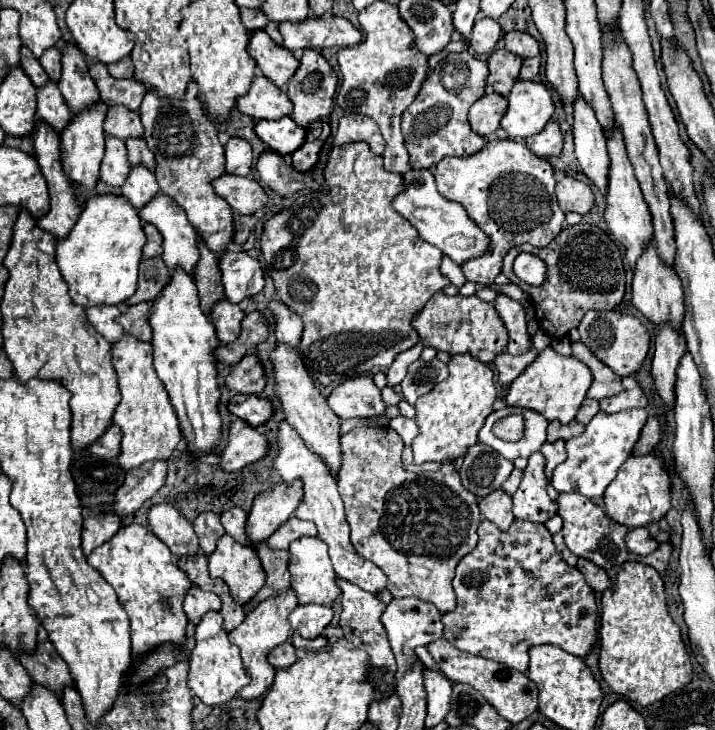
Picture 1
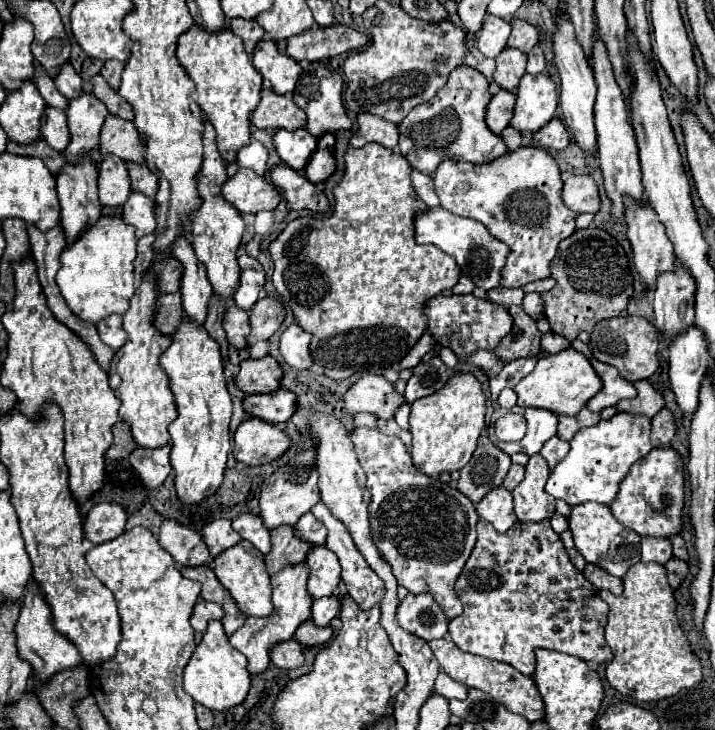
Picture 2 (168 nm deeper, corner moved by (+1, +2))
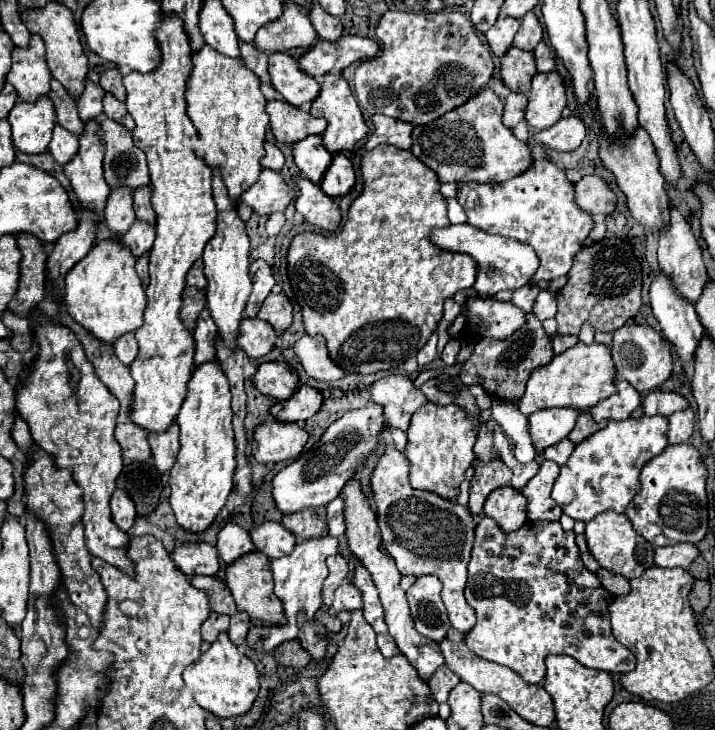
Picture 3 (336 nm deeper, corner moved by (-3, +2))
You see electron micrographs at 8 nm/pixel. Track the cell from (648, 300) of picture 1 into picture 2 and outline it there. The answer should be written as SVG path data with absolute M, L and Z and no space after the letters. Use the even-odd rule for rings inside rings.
M627 196L627 204L625 204L625 222L627 222L627 238L633 246L635 268L639 270L645 286L655 286L655 278L659 272L671 272L675 268L675 254L665 234L665 228L655 216L655 210L651 208L649 202L631 200L631 196Z

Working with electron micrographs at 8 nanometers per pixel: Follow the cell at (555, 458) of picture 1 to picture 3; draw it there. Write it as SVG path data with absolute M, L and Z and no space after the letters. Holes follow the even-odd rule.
M565 438L565 440L557 442L557 444L551 446L551 448L545 448L543 456L545 456L547 460L553 460L553 462L557 462L559 466L563 466L563 464L569 460L573 448L575 448L575 444L571 444L571 440Z

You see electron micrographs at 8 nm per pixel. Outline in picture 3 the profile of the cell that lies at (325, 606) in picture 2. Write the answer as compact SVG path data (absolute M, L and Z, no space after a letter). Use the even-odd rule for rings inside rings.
M343 580L343 584L335 591L332 608L335 612L341 612L341 610L357 610L357 608L361 608L359 590L357 590L349 580Z

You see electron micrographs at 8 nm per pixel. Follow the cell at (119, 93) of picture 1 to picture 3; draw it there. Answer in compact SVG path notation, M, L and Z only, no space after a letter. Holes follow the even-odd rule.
M109 92L103 96L103 114L105 114L107 118L111 118L111 120L123 124L123 126L127 126L129 130L133 130L133 118L131 118L131 114L127 112L125 102L117 100L117 98L115 98L113 94L109 94Z

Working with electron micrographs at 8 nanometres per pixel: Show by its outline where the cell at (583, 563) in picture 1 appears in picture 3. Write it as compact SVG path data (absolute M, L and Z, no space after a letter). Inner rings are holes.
M599 568L597 572L597 578L599 582L603 584L603 588L607 592L611 592L613 596L621 596L621 594L627 594L631 588L629 588L629 580L619 576L619 574L613 574L613 572L607 572L605 568Z

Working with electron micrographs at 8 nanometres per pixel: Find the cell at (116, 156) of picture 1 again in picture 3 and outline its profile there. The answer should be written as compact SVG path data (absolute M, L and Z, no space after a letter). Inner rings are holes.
M119 186L109 192L107 204L105 204L105 224L109 230L123 234L127 228L131 228L135 220L133 212L133 198L131 198L131 188Z

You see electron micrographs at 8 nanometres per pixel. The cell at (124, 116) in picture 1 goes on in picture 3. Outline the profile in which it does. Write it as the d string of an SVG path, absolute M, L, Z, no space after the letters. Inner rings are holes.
M101 116L99 126L103 130L105 140L105 180L109 188L117 188L119 184L127 184L129 188L137 188L143 184L149 184L149 168L143 152L135 148L131 132L111 120Z

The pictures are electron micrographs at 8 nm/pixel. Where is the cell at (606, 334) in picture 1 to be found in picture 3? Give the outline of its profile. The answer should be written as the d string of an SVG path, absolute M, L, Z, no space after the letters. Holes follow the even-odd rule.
M647 324L621 326L619 330L613 332L613 342L611 342L609 350L611 350L611 358L615 362L617 378L627 380L641 394L647 394L647 392L659 388L671 376L671 368L673 368L671 346L653 326L647 326Z

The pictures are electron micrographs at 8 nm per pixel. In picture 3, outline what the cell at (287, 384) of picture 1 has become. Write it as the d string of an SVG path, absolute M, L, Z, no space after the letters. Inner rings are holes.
M353 476L351 480L347 480L347 484L341 488L341 494L339 494L345 502L345 510L343 510L343 516L345 516L345 534L349 538L349 548L351 552L363 562L363 566L367 566L367 570L371 572L373 576L373 582L379 590L379 598L381 598L381 604L383 604L383 610L385 610L385 624L389 628L389 634L393 636L397 648L405 654L405 658L409 660L409 664L417 670L417 674L421 676L421 680L429 682L429 678L433 676L433 672L443 666L443 654L439 650L439 644L425 638L423 634L419 634L413 626L413 620L411 620L411 614L409 614L409 604L407 604L407 598L405 598L405 592L401 590L399 586L399 580L401 580L401 574L399 570L395 568L395 562L391 560L391 556L387 556L385 548L383 548L383 542L381 542L381 532L379 532L379 526L377 526L377 520L375 520L375 512L369 504L369 498L365 496L363 488L361 488L361 482Z

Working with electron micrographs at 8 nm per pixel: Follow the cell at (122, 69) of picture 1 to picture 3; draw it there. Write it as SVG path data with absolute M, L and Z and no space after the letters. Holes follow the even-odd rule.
M111 68L111 70L103 72L99 84L103 86L105 92L111 92L115 98L125 100L125 88L121 84L121 72L119 72L119 68Z

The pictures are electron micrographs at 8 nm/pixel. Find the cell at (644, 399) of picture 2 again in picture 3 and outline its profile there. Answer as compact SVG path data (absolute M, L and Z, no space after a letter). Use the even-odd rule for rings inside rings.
M655 390L655 392L649 392L641 404L643 408L643 414L653 416L659 414L659 416L671 416L673 412L679 412L679 410L685 410L687 408L687 400L675 392L663 392L663 390Z

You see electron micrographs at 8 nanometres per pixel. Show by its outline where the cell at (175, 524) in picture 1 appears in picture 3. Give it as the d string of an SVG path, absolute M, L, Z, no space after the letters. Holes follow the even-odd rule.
M177 542L175 550L171 552L171 560L187 576L193 576L193 574L213 576L219 570L217 550L207 542L199 542L199 544Z

